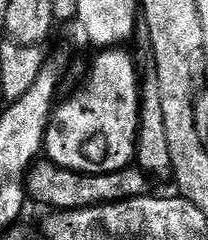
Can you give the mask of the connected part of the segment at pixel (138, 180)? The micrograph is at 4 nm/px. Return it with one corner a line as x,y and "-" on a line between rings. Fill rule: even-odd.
40,158
32,164
27,173
26,192
31,199
33,196
42,207
61,213
78,211
86,207
98,207
99,204
133,200
134,197
145,195
149,191
147,179
149,177
136,166
106,174
86,174
58,166
53,160

